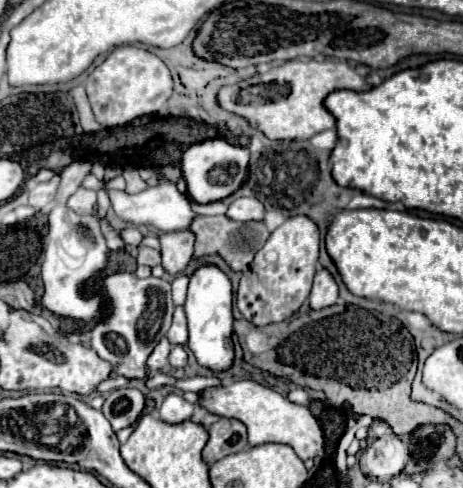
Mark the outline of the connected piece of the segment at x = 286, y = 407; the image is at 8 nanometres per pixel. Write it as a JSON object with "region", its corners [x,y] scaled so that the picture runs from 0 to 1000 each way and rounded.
{"region":[[[510,781],[497,789],[436,797],[428,801],[428,830],[471,855],[514,859],[518,867],[527,867],[536,883],[536,908],[544,916],[570,908],[613,908],[626,912],[639,932],[665,928],[665,941],[700,932],[700,891],[665,834],[622,822],[592,797],[557,789],[553,781]]]}

